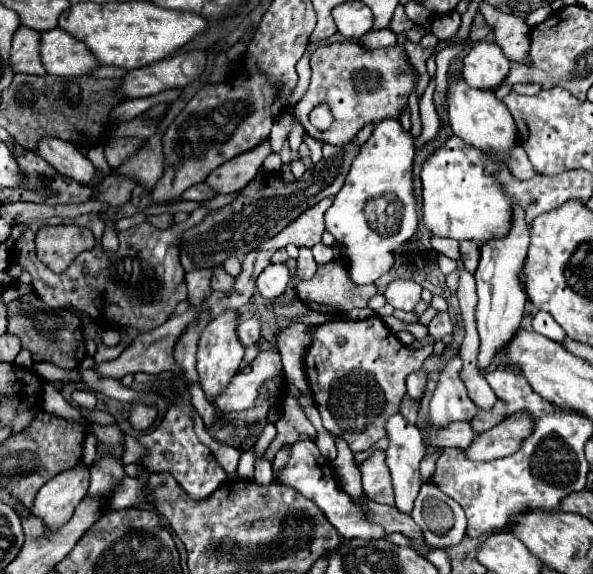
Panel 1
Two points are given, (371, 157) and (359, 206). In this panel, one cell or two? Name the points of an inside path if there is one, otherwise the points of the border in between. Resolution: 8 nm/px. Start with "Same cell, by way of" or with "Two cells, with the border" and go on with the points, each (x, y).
Same cell, by way of (357, 202)

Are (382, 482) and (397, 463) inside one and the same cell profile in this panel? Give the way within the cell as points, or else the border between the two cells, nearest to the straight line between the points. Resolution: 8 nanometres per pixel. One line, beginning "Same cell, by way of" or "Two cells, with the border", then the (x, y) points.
Two cells, with the border (385, 452), (386, 465), (387, 468), (390, 470), (393, 481), (395, 506)

